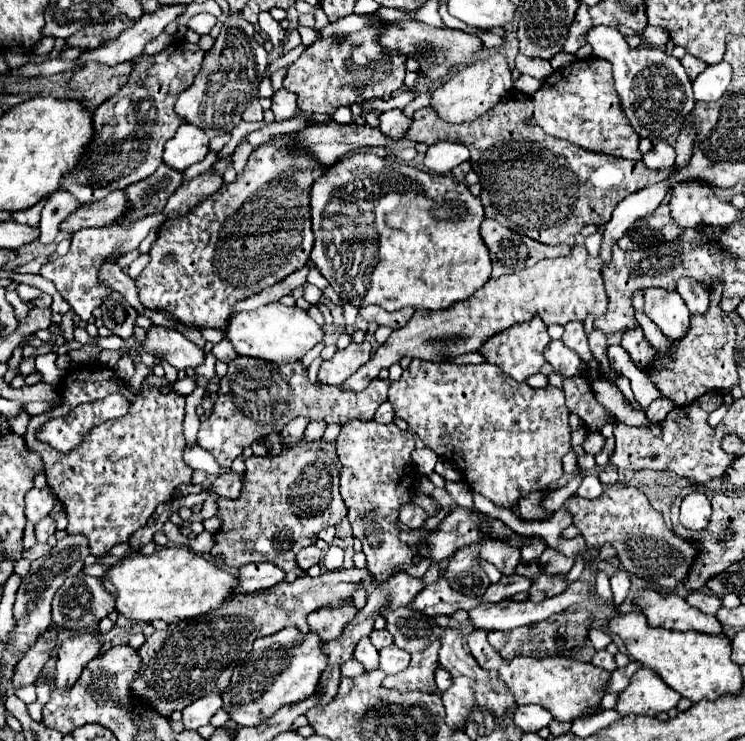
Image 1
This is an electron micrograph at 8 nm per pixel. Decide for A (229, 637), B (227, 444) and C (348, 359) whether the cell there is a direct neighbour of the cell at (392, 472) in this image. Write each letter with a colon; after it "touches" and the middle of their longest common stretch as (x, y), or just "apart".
A: touches (371, 576)
B: touches (357, 419)
C: apart

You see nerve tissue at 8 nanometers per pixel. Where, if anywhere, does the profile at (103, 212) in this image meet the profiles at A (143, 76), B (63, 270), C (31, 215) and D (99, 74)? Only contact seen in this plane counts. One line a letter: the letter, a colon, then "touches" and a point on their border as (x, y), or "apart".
A: touches (103, 197)
B: touches (93, 227)
C: apart
D: apart

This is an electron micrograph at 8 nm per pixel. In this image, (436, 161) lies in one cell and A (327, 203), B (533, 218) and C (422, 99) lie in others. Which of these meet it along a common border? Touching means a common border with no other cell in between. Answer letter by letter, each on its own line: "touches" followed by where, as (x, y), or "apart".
A: touches (433, 172)
B: touches (454, 142)
C: apart

